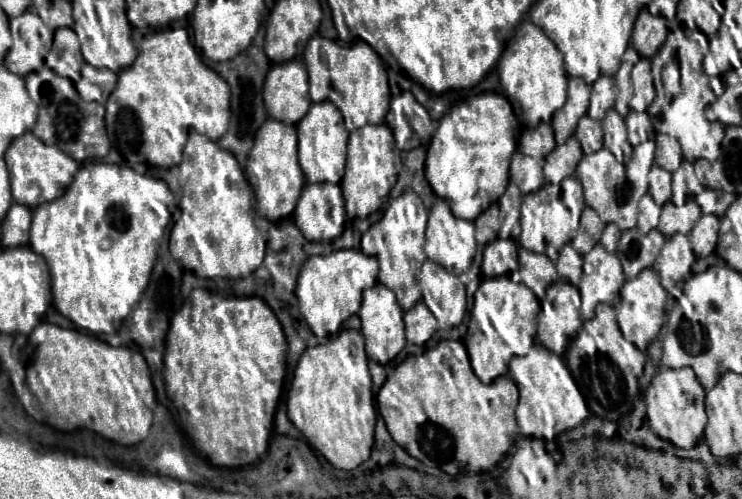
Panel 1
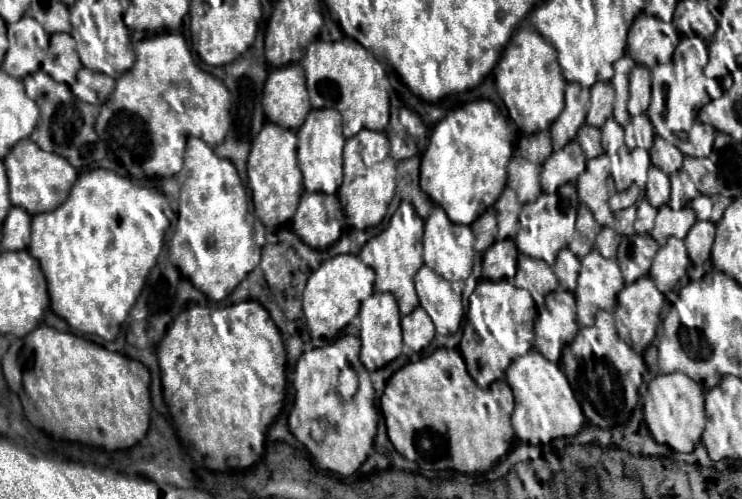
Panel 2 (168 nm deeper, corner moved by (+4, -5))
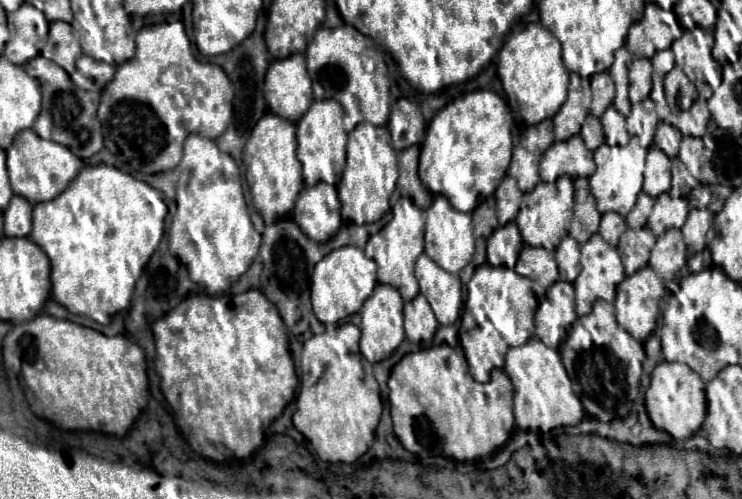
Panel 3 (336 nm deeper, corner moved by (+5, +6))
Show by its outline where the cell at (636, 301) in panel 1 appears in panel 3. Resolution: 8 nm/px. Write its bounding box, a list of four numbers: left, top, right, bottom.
[616,267,665,341]

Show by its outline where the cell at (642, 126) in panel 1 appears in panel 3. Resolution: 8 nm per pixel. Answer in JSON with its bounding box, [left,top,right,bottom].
[626,99,658,147]

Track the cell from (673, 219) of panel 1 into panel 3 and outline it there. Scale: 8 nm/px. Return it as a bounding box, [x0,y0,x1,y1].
[648,193,688,237]

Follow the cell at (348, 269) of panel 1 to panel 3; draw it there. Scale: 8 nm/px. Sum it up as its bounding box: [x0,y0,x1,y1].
[310,245,376,325]

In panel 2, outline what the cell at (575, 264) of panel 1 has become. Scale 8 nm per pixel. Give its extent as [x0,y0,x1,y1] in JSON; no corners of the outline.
[553,248,579,292]

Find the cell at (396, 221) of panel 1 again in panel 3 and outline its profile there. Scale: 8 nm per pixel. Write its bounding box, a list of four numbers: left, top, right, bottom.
[365,197,424,301]

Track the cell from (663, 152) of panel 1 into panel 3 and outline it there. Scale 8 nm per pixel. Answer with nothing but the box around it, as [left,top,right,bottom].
[654,123,682,159]

